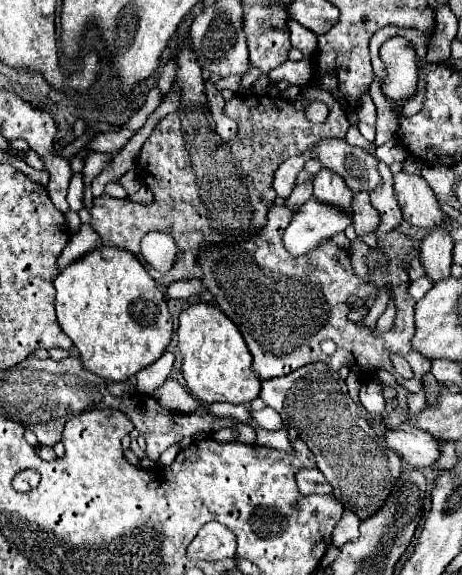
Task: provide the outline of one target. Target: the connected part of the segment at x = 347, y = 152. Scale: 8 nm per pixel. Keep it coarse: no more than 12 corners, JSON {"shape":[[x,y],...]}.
{"shape":[[342,139],[308,153],[338,173],[352,193],[382,185],[376,157]]}

